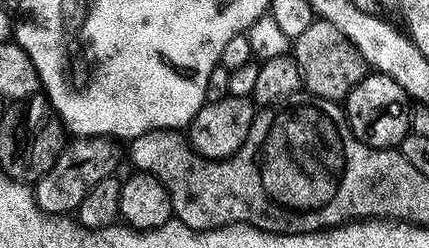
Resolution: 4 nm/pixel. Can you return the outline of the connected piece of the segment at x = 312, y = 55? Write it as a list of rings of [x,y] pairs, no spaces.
[[[316,18],[312,24],[296,37],[290,48],[296,66],[300,71],[303,91],[320,100],[343,101],[355,84],[366,75],[366,65],[359,53],[344,39],[340,31],[325,20]]]

